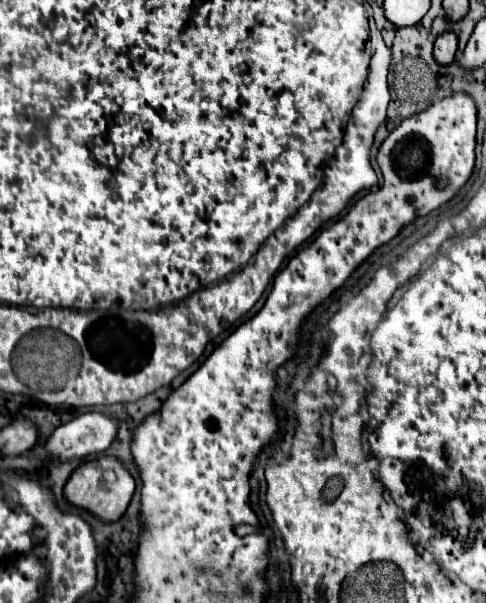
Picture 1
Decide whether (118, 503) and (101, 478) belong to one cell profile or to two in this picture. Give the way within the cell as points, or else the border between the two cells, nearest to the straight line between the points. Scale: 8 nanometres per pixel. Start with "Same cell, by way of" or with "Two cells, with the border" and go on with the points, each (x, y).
Same cell, by way of (115, 487)

